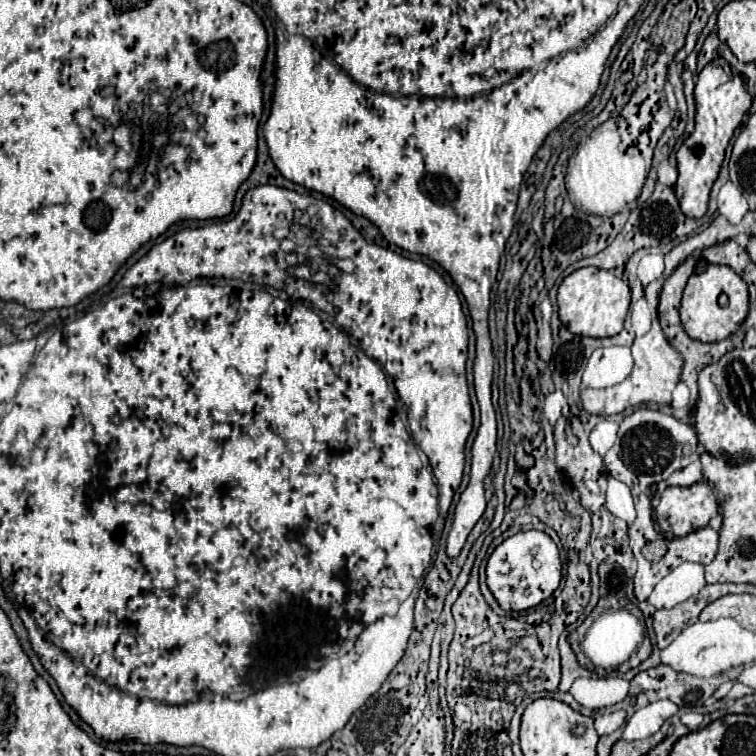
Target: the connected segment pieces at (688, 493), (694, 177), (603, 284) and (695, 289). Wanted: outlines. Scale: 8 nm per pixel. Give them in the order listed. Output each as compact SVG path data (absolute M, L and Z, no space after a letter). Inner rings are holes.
M707 482L689 488L669 486L660 496L656 508L657 522L664 533L683 538L699 528L705 528L717 516L719 502Z
M715 58L699 74L699 80L695 84L695 102L697 102L695 132L677 150L679 178L675 184L675 194L679 198L683 214L687 218L705 216L709 192L719 176L719 170L721 170L721 164L725 158L725 148L727 148L733 132L741 126L745 114L749 112L751 96L745 90L745 82L739 76L739 72L733 72L733 68L727 64L727 60Z
M599 268L575 270L571 276L563 280L557 294L559 318L567 326L567 330L591 338L609 338L619 334L627 318L629 302L631 302L629 286L609 270L599 270Z
M711 264L705 272L693 274L689 278L681 300L681 324L683 324L683 330L693 340L721 342L729 338L743 324L747 310L749 310L749 294L747 294L747 284L741 280L741 276L737 276L737 272L731 270L729 266ZM721 294L729 296L727 308L721 308L717 302Z

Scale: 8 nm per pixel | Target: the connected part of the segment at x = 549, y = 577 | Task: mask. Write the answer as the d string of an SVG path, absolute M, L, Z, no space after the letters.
M539 530L519 532L495 548L487 562L487 586L505 612L535 608L547 600L561 582L561 558L555 542Z

